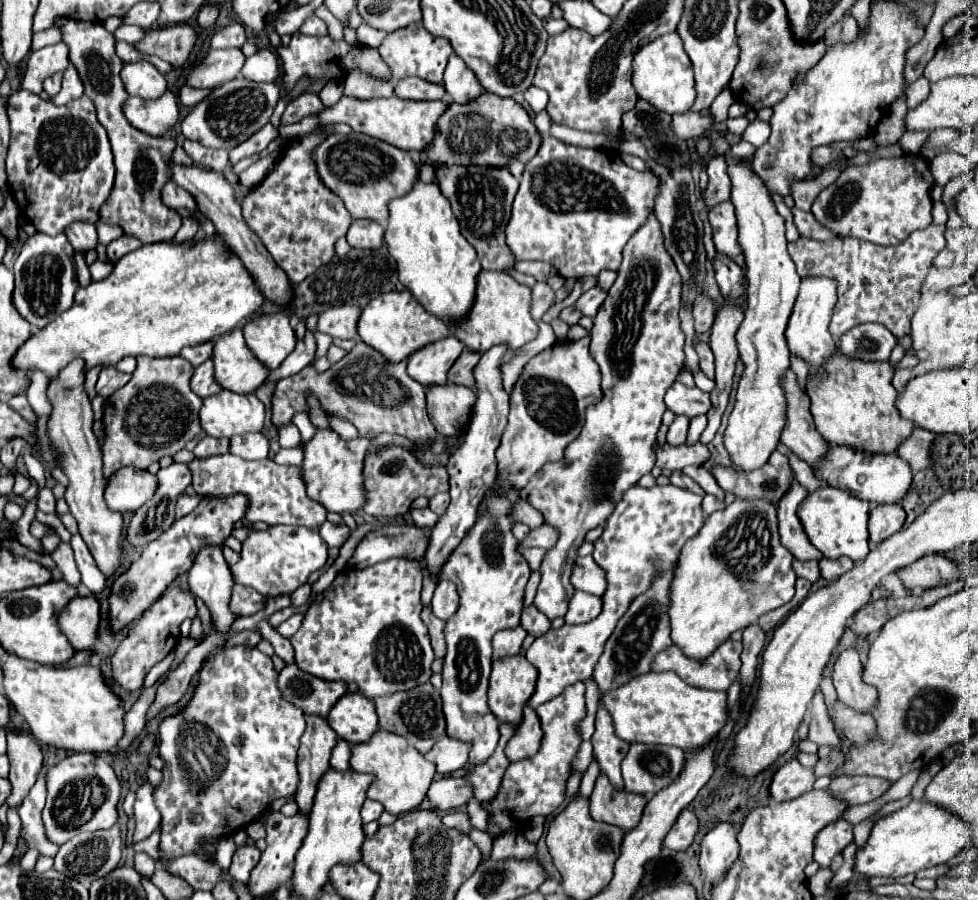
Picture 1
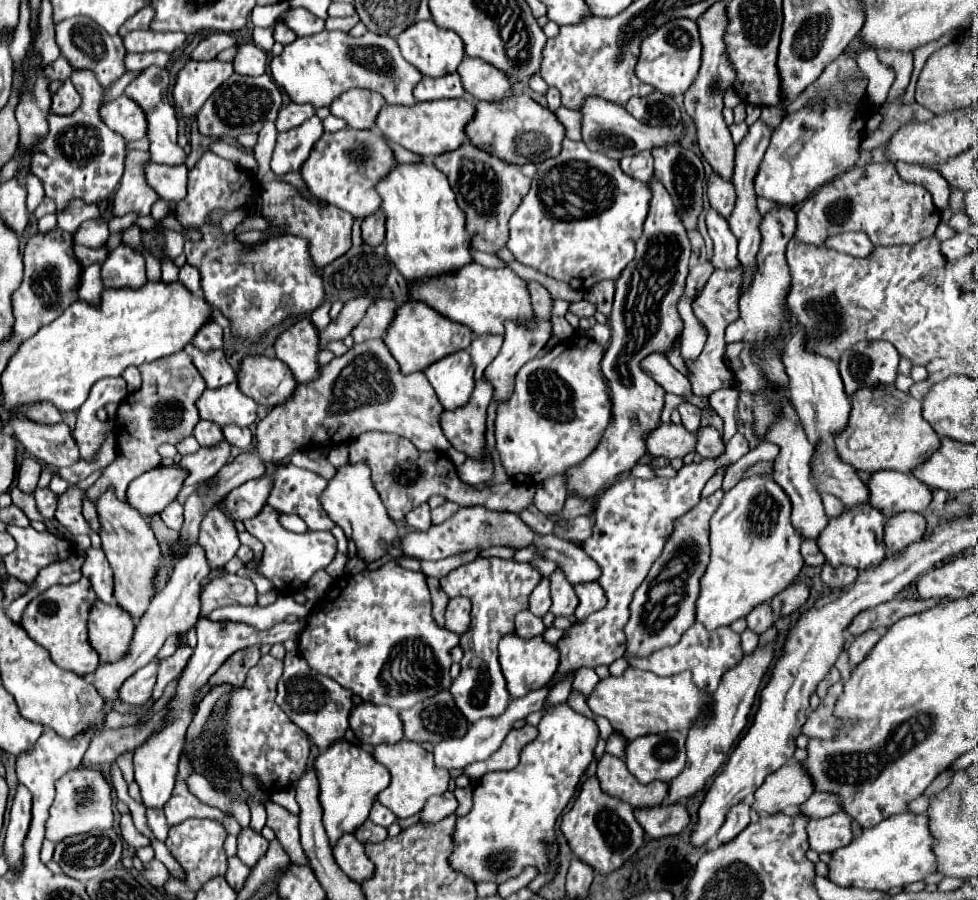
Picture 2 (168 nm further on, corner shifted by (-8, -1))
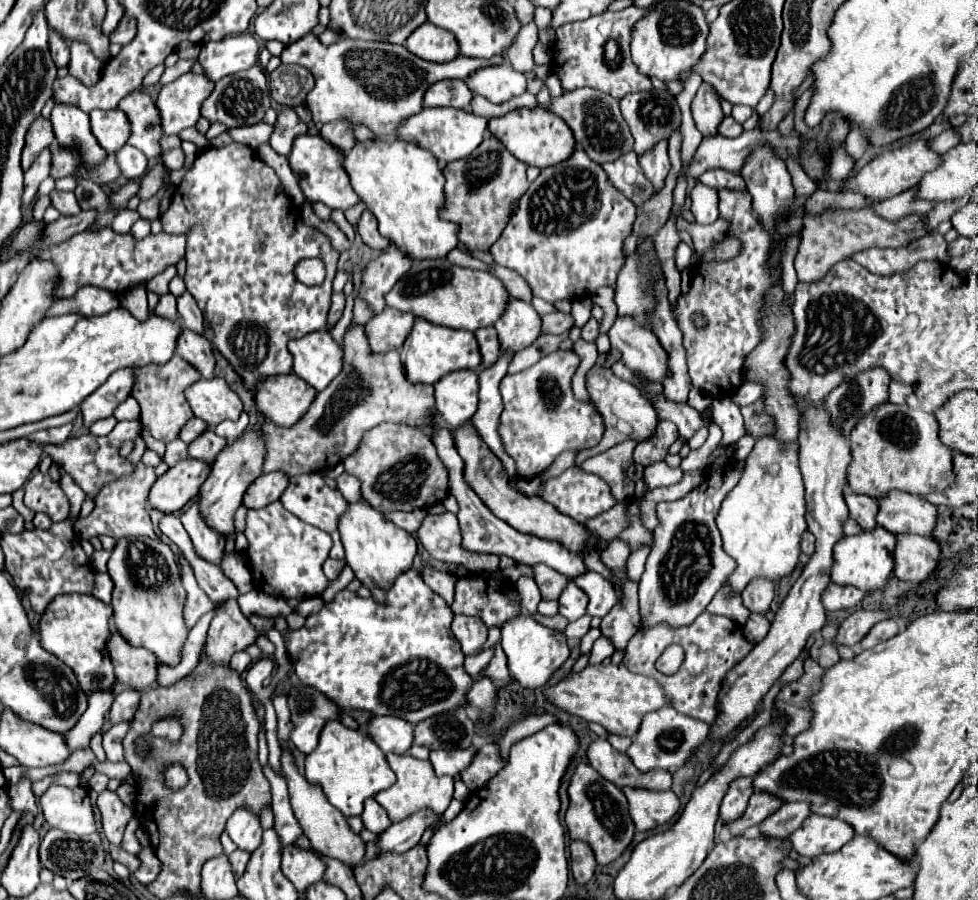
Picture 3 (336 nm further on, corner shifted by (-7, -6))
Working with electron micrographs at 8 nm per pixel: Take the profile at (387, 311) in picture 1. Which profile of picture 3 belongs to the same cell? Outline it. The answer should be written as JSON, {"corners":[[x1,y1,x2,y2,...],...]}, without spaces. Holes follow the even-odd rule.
{"corners":[[422,318,414,322,410,338,402,346,400,356,402,356,402,364,404,364,408,380,420,382,420,384,436,384,442,376,456,372,456,370,478,370,482,362,480,346,472,332,436,326]]}

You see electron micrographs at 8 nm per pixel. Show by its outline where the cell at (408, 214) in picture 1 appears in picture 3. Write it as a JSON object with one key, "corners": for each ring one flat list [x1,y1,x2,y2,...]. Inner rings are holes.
{"corners":[[406,140,356,142,354,148,344,156,344,168,348,172,354,192,368,206,368,210,378,218,380,234,388,236,390,242,400,246,406,254,410,254,416,260,444,258,458,244,458,236,456,236,458,226,452,222,440,220,440,208,444,204,444,174,434,154]]}

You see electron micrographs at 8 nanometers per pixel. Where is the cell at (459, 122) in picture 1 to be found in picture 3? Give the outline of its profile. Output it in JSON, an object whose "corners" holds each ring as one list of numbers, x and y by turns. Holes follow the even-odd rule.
{"corners":[[540,106,536,108,520,108,514,112,508,112,500,118,490,118,488,120,488,128,490,132,500,138,508,150,522,162,530,164,530,166,538,166,538,168,548,168,554,166,558,162,564,162,566,158,570,158,570,154,574,154,574,134,572,130,566,126,566,122,562,122,562,118,542,110]]}

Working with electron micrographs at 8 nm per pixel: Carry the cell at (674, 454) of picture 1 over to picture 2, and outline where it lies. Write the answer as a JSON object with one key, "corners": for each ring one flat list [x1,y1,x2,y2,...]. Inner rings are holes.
{"corners":[[659,425,647,437,647,451,653,457,683,459,687,453,695,453,695,433,683,429,683,425]]}

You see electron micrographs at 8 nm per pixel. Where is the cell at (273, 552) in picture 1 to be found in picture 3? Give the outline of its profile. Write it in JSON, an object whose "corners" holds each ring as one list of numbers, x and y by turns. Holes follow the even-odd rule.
{"corners":[[272,502,258,510,248,510,244,536,248,538,248,564,254,582,270,596,278,598,314,598,330,586,330,580,322,572,322,562,328,558,332,538,316,526,306,526,294,514,282,510,282,502],[260,558,260,562,256,562],[272,576,272,578,270,578]]}

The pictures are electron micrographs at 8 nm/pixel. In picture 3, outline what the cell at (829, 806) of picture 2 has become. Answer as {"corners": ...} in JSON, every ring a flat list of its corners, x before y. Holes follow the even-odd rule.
{"corners":[[806,802,782,804,774,814,760,822,760,834,764,838,788,838,808,816,810,806]]}

